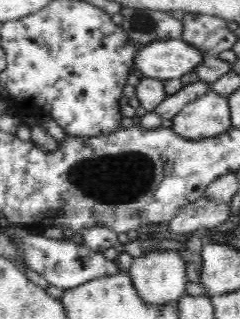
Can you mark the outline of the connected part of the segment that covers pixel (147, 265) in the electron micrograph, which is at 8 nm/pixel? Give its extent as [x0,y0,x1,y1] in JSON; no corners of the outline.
[127,250,186,303]

